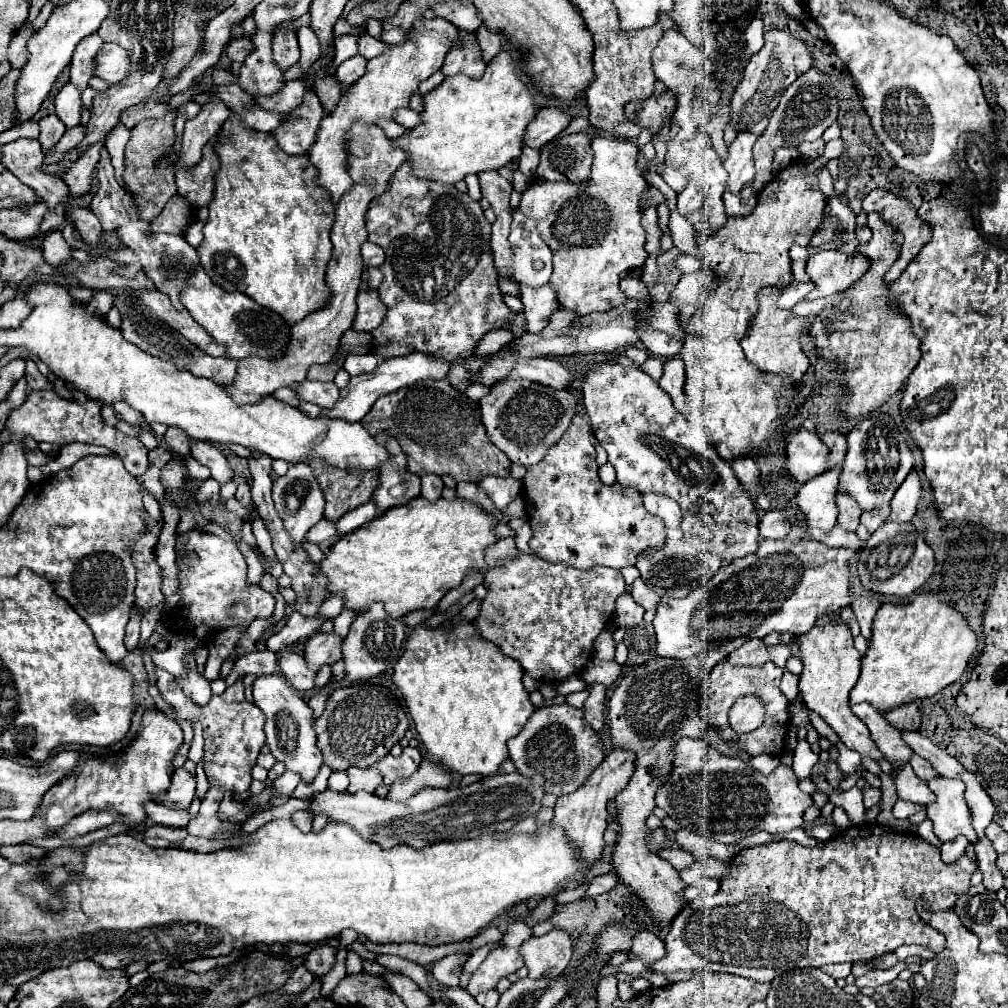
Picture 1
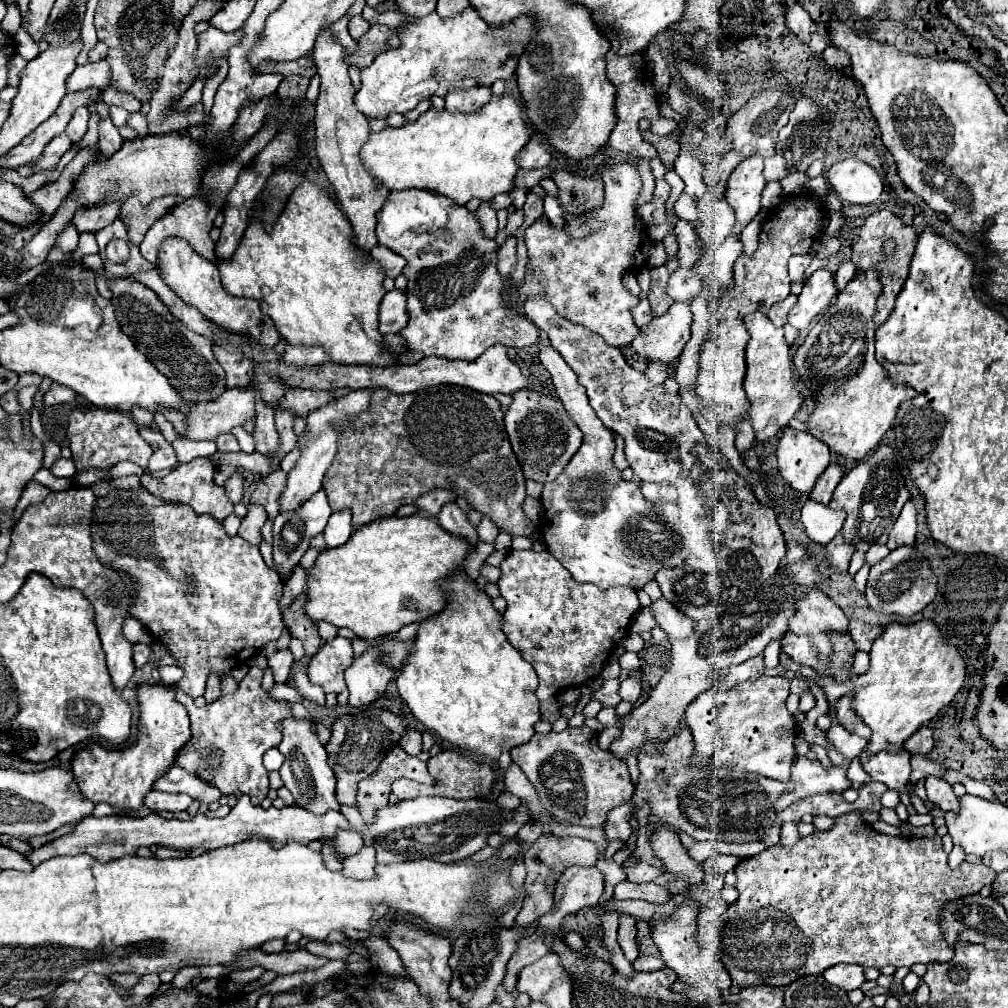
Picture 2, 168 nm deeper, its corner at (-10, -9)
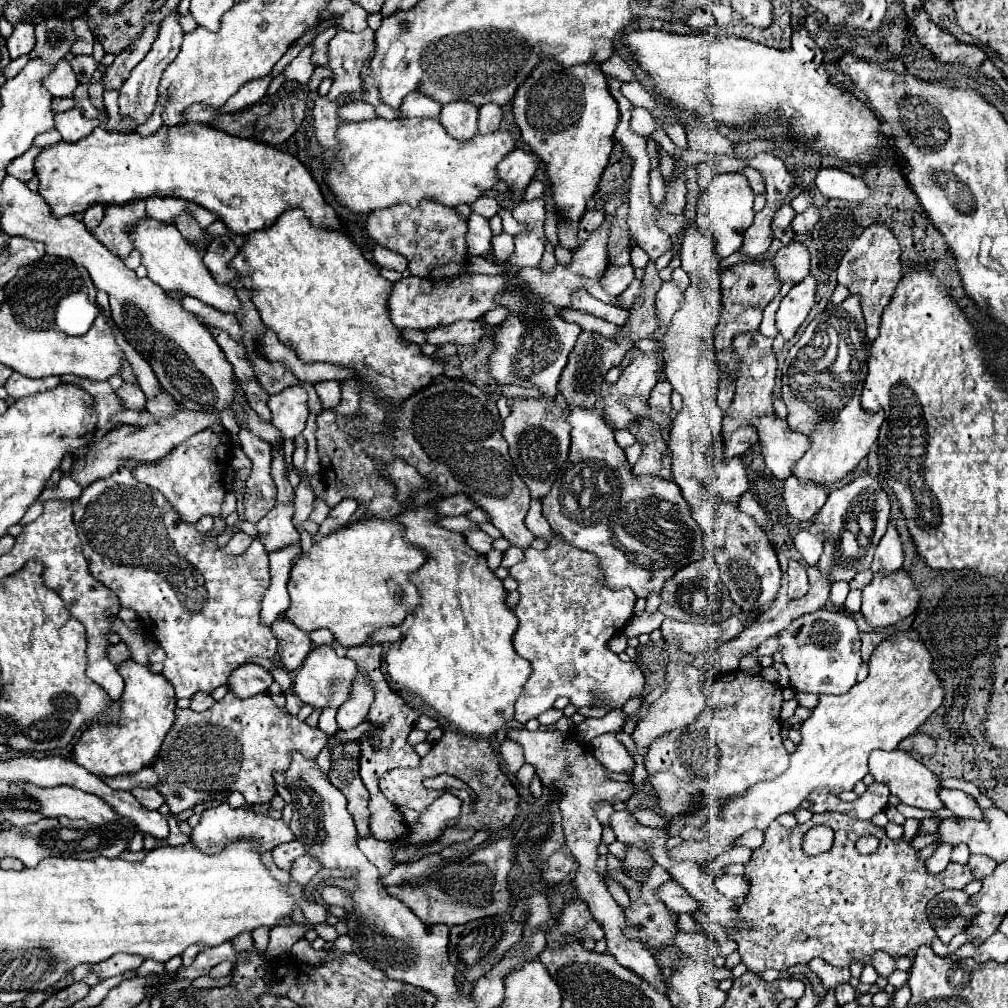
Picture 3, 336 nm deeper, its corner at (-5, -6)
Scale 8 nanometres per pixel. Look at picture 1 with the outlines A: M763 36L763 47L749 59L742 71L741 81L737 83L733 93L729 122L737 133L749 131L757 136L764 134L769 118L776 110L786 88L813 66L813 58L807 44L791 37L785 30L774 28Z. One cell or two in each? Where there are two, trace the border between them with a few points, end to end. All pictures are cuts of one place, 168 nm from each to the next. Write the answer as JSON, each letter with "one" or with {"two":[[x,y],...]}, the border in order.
{"A":"one"}

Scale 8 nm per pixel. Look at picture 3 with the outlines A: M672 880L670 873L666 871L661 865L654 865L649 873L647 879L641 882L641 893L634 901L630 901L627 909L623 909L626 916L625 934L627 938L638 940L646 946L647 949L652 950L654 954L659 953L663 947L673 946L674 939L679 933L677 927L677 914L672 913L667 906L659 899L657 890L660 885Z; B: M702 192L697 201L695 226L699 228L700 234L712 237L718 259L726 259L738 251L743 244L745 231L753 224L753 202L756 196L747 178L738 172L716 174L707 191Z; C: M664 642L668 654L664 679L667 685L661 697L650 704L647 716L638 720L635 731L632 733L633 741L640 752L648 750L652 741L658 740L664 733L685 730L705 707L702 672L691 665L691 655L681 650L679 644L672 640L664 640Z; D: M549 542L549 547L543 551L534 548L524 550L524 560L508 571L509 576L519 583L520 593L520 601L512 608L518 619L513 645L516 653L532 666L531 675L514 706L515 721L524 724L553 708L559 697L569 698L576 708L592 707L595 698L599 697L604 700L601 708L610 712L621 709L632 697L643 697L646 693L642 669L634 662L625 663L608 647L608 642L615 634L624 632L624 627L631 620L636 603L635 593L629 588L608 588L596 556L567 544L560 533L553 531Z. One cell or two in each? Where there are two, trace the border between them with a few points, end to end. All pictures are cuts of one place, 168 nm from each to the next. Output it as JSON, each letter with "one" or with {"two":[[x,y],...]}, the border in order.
{"A":"one","B":"one","C":"one","D":"one"}

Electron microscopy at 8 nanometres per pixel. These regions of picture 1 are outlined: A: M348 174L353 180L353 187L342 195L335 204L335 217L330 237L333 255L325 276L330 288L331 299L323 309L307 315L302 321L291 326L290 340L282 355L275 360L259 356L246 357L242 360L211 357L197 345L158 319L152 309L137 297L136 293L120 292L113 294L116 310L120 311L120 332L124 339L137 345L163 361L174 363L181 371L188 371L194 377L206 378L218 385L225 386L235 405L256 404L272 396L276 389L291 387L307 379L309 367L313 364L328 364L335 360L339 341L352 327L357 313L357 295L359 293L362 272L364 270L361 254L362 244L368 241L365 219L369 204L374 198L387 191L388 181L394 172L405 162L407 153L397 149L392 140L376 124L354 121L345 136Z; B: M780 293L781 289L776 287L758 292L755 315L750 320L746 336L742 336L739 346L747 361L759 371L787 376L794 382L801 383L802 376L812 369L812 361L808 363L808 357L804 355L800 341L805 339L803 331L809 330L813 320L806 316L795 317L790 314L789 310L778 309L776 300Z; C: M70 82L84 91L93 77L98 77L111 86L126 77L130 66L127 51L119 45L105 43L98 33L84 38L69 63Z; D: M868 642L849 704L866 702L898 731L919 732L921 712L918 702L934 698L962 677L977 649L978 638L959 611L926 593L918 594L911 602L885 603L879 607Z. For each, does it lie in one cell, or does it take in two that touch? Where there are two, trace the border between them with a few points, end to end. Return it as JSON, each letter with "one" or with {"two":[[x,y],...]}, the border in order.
{"A":{"two":[[237,360],[233,380],[229,384],[224,385]]},"B":"one","C":{"two":[[104,43],[93,56],[93,76]]},"D":{"two":[[917,703],[913,701],[906,705],[895,706],[883,716]]}}

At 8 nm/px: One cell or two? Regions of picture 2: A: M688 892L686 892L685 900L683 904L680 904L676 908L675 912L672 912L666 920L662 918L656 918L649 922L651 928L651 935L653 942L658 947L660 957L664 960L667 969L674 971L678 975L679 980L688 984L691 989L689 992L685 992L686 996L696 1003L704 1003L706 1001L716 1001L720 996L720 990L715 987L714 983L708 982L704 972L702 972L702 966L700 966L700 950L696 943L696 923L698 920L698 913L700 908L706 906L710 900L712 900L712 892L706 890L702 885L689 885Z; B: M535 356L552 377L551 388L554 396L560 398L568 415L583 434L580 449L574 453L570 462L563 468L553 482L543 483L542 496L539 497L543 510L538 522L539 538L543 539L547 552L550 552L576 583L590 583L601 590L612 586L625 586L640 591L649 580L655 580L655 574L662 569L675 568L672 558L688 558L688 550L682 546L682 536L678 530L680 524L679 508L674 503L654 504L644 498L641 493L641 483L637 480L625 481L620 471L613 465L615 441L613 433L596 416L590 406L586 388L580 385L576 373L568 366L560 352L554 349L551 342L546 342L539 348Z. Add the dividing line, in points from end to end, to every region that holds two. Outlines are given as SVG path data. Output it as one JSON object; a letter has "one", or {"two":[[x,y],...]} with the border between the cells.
{"A":"one","B":"one"}

